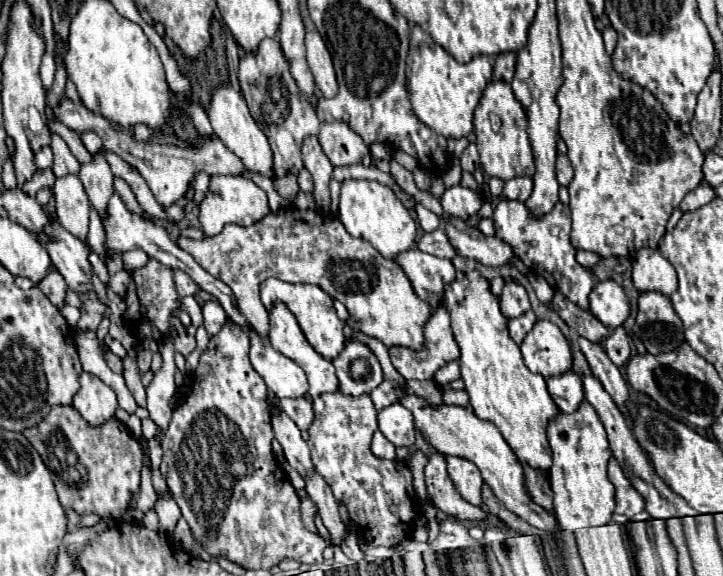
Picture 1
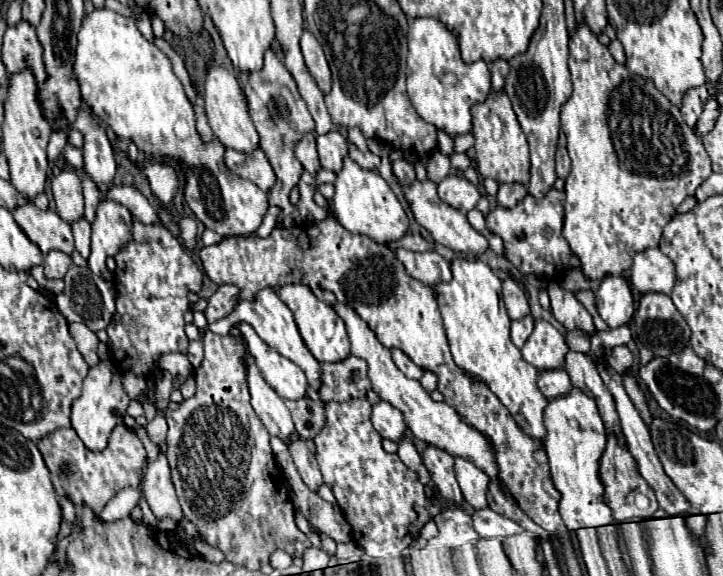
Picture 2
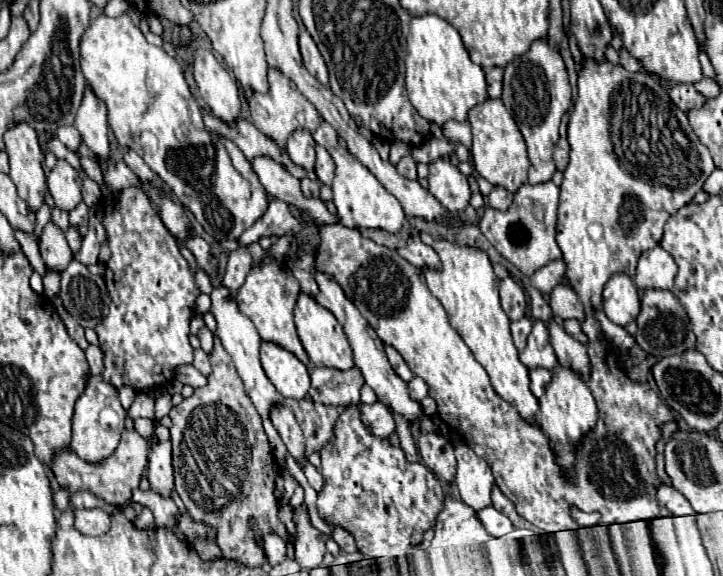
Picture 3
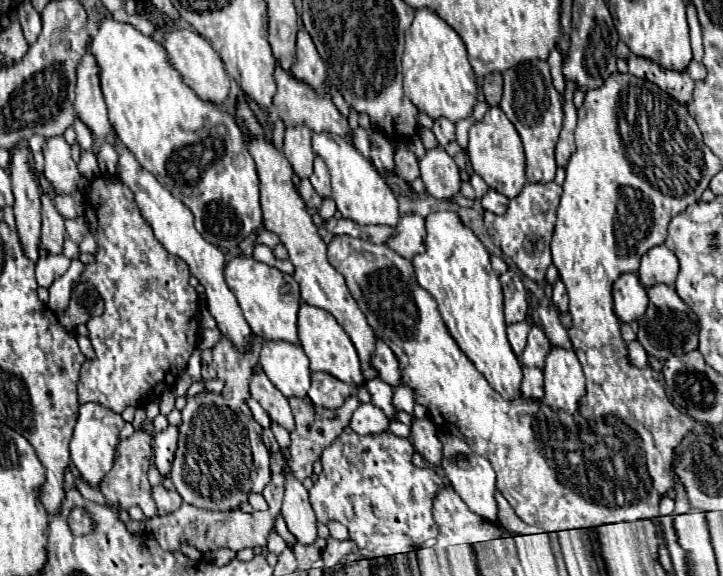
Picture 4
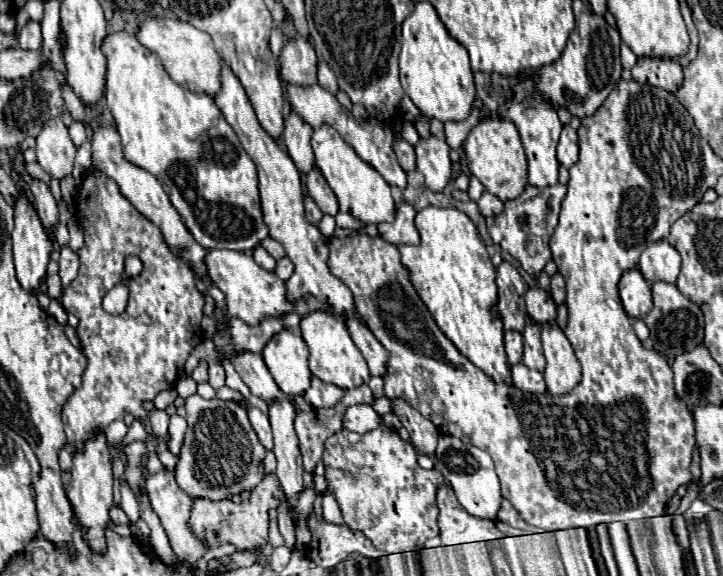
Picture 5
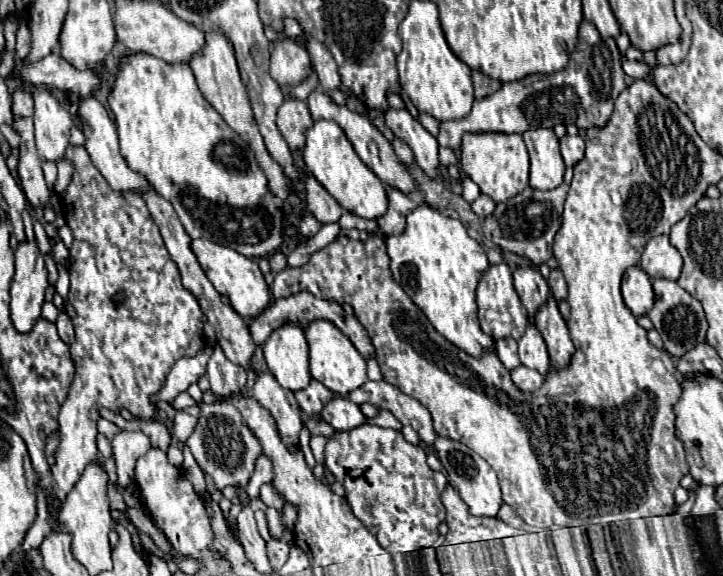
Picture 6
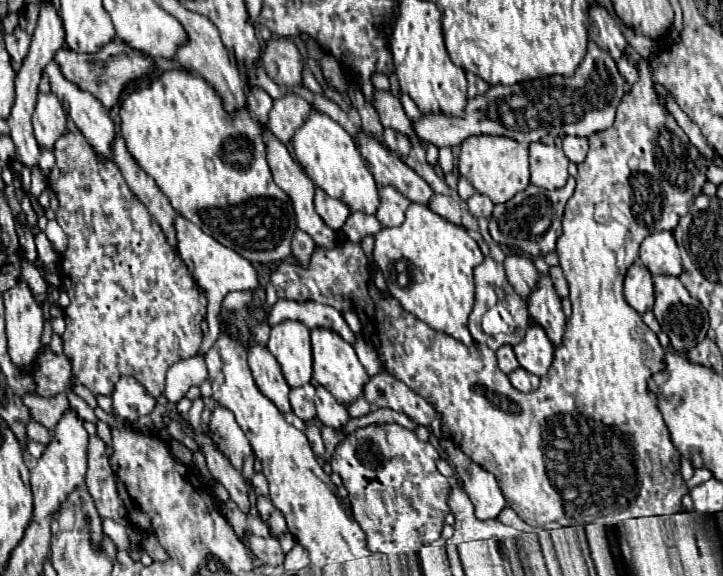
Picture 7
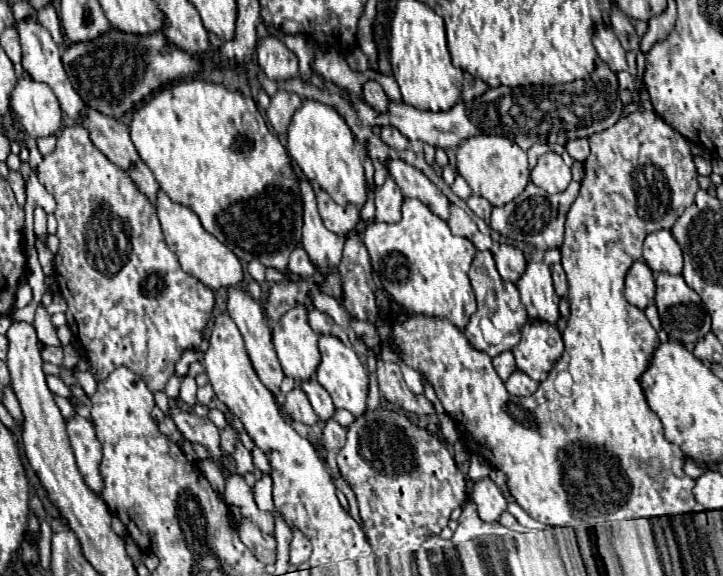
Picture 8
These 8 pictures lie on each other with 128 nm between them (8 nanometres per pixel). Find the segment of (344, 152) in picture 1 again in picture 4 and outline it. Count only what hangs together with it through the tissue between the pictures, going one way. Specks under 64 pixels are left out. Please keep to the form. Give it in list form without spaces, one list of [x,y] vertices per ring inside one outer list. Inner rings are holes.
[[[316,156],[314,160],[314,172],[310,176],[310,182],[312,186],[316,188],[316,192],[326,198],[332,194],[332,188],[330,188],[330,172],[328,172],[328,166],[324,164],[324,160],[320,156]]]

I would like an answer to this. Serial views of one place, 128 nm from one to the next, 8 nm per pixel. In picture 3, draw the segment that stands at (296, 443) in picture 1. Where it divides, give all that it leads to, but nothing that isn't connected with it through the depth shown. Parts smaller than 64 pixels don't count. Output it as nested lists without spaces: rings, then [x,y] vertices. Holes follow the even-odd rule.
[[[216,286],[212,290],[212,312],[216,316],[216,322],[218,322],[218,330],[216,330],[216,336],[222,340],[222,346],[226,348],[226,352],[232,356],[232,362],[244,382],[244,388],[246,388],[246,394],[250,396],[252,404],[256,406],[258,414],[262,418],[270,418],[270,412],[272,408],[280,406],[284,402],[284,398],[278,394],[278,390],[272,386],[272,382],[266,378],[264,370],[262,370],[262,364],[260,364],[260,336],[258,336],[258,330],[254,328],[252,320],[248,320],[240,310],[238,310],[238,304],[234,300],[228,300],[228,292],[224,292],[224,288]]]

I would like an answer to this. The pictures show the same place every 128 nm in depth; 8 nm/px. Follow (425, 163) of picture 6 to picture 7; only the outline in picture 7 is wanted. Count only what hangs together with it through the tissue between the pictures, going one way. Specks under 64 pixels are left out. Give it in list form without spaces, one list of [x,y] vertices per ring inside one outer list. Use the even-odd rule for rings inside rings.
[[[376,90],[374,92],[374,108],[378,110],[380,114],[380,120],[382,120],[382,126],[386,128],[392,128],[404,136],[410,138],[412,144],[420,144],[424,146],[424,142],[414,134],[414,126],[412,126],[412,120],[406,116],[400,100],[396,96],[392,96],[390,92],[380,92]]]

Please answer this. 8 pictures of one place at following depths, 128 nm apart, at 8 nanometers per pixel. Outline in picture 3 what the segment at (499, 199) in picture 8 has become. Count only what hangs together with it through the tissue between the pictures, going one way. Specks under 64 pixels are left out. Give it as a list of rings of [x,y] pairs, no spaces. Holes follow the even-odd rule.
[[[488,98],[480,104],[476,104],[468,112],[468,122],[470,122],[472,134],[474,134],[472,160],[474,160],[476,172],[482,178],[486,178],[490,184],[508,188],[510,192],[516,192],[526,182],[526,172],[528,172],[530,162],[528,162],[528,154],[526,154],[524,138],[516,126],[514,118],[506,110],[504,102]]]

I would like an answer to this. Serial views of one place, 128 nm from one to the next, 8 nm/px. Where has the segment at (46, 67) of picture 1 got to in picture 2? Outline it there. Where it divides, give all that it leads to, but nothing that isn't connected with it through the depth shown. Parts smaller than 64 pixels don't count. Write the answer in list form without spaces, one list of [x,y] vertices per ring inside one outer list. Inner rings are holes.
[[[20,22],[6,30],[4,46],[2,46],[2,60],[8,72],[18,72],[28,64],[34,70],[38,84],[44,84],[48,74],[42,60],[42,44],[38,40],[36,30],[28,22]]]

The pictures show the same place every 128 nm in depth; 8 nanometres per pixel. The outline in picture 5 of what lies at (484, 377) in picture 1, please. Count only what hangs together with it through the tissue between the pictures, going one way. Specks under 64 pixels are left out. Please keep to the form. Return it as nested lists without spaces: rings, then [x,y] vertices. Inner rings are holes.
[[[428,206],[416,214],[420,232],[418,246],[400,246],[402,264],[410,270],[410,280],[434,316],[438,328],[454,346],[494,382],[510,380],[510,364],[504,352],[504,328],[494,308],[498,302],[496,268],[490,262],[484,242],[472,220],[456,208]]]

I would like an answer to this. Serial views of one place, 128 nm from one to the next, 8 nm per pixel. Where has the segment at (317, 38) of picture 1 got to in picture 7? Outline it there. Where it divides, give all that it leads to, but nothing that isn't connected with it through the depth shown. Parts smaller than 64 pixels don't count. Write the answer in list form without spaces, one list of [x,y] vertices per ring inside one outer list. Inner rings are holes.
[[[272,36],[262,52],[262,66],[278,86],[292,88],[302,82],[304,60],[290,38]]]

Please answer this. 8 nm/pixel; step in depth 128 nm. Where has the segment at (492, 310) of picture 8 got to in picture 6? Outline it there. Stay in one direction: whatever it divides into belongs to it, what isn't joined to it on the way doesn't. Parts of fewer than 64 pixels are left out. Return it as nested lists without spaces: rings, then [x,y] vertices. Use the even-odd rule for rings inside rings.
[[[506,262],[490,266],[482,276],[478,286],[478,318],[482,330],[496,340],[508,336],[518,340],[524,334],[524,328],[528,326],[528,314],[524,312],[524,306],[514,290],[512,270]],[[486,310],[510,310],[510,322],[486,322]]]

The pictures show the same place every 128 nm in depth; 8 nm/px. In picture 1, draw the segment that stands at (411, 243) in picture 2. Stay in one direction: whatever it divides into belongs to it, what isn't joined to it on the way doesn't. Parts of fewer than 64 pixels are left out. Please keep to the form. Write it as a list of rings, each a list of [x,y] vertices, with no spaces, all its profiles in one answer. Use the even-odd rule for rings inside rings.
[[[442,226],[436,228],[434,232],[426,232],[426,234],[420,238],[418,248],[420,248],[422,252],[428,252],[428,254],[438,256],[438,258],[450,258],[450,260],[452,260],[454,256],[458,256],[456,248],[450,244],[450,240],[448,240],[448,236],[446,236],[446,232],[444,232]]]

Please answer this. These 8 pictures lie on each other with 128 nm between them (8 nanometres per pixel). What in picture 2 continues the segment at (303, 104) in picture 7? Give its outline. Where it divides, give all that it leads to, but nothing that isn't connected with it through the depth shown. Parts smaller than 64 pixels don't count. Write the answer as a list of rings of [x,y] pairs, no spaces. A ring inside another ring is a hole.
[[[306,134],[298,146],[296,146],[296,158],[302,162],[304,170],[312,172],[312,176],[322,168],[320,160],[318,160],[318,152],[316,152],[316,138],[314,134]]]

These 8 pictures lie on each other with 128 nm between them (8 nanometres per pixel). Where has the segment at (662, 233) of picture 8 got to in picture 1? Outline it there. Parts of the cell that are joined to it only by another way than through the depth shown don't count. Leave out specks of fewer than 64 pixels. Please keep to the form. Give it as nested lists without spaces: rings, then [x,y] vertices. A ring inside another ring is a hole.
[[[642,248],[636,254],[632,264],[632,280],[640,292],[654,290],[664,296],[676,292],[676,270],[656,248]]]

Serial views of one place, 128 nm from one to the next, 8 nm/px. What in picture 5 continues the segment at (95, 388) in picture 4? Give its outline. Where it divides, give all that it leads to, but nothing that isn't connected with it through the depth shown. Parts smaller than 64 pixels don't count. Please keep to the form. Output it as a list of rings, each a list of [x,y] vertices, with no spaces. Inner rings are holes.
[[[98,170],[86,176],[78,190],[76,216],[84,230],[86,246],[78,250],[78,276],[70,282],[60,300],[62,308],[80,320],[78,336],[82,340],[82,352],[88,358],[88,366],[82,376],[82,386],[68,398],[68,404],[62,412],[68,446],[72,450],[76,450],[86,438],[90,438],[94,430],[106,428],[114,420],[122,420],[124,414],[144,418],[148,414],[144,410],[144,402],[154,400],[158,392],[176,386],[178,376],[184,372],[186,358],[190,356],[192,348],[202,342],[200,320],[204,316],[204,298],[194,286],[194,272],[178,256],[172,256],[164,240],[160,240],[160,230],[150,220],[144,220],[144,216],[140,216],[136,208],[132,208],[132,204],[120,194],[118,184],[110,176]],[[128,256],[138,256],[144,266],[142,272],[134,278],[128,278],[124,272],[124,262]],[[120,282],[128,284],[128,306],[122,314],[112,316],[102,310],[102,298],[112,286]]]

